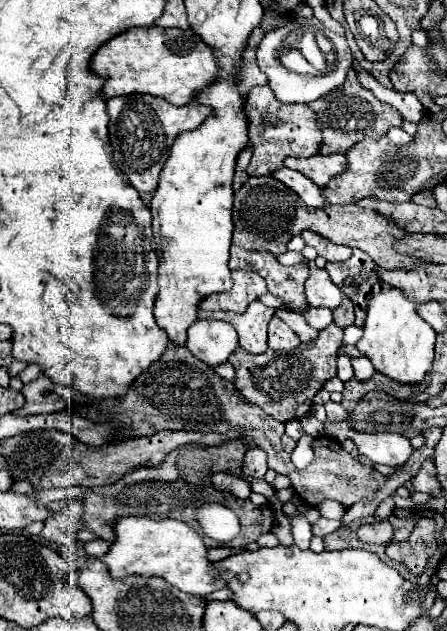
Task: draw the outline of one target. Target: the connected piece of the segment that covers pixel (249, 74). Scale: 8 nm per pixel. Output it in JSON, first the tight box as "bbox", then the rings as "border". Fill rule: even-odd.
{"bbox":[238,27,266,97],"border":[[[256,27],[248,39],[248,47],[244,51],[244,57],[240,61],[240,81],[238,81],[238,89],[240,93],[246,97],[248,91],[254,87],[254,85],[266,85],[266,77],[264,73],[260,73],[258,65],[256,65],[256,47],[258,43],[262,41],[262,33],[260,33],[260,27]]]}

